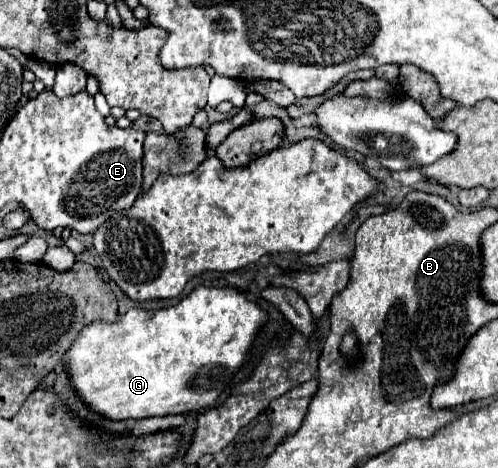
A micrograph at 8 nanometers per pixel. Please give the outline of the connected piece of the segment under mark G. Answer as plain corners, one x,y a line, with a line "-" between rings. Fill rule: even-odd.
196,287
188,297
172,307
146,311
130,309
114,323
94,321
74,341
72,349
62,359
72,391
96,415
110,421
164,417
172,413
200,411
214,405
218,395
230,385
232,375
240,369
246,353
268,315
242,293
232,287

